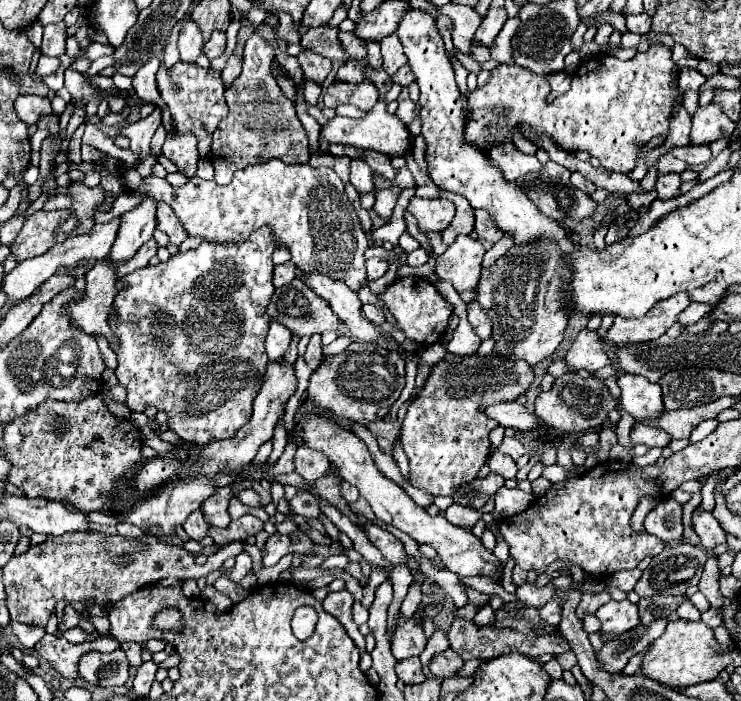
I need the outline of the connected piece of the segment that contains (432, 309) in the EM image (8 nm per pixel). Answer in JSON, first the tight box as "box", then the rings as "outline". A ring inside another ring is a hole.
{"box":[378,278,452,344],"outline":[[[400,278],[380,292],[378,298],[392,312],[398,328],[406,334],[408,340],[416,344],[434,344],[444,336],[452,316],[452,304],[448,304],[426,278]]]}

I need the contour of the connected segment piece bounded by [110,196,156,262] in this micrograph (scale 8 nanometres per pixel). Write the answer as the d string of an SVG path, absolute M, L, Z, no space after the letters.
M150 196L142 198L142 204L122 216L118 238L112 246L112 260L130 260L142 244L146 244L156 230L156 202Z

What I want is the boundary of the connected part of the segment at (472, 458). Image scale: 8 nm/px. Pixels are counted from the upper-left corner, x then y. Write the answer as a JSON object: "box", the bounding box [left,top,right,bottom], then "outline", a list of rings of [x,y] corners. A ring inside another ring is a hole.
{"box":[402,352,534,496],"outline":[[[448,352],[446,358],[432,368],[424,388],[410,402],[406,418],[402,422],[402,448],[410,462],[410,484],[430,492],[432,496],[452,496],[462,484],[470,484],[476,478],[478,470],[488,464],[488,432],[496,426],[496,420],[488,418],[484,414],[484,408],[504,400],[518,400],[522,394],[526,394],[532,380],[534,368],[526,360],[508,360],[500,354],[482,356],[474,352],[468,356],[458,356]]]}

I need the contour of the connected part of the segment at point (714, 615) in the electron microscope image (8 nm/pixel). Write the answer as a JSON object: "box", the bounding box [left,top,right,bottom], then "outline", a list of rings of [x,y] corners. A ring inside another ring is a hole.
{"box":[702,608,722,628],"outline":[[[710,608],[708,612],[702,614],[702,620],[710,626],[710,628],[718,628],[722,624],[722,610],[720,608]]]}

